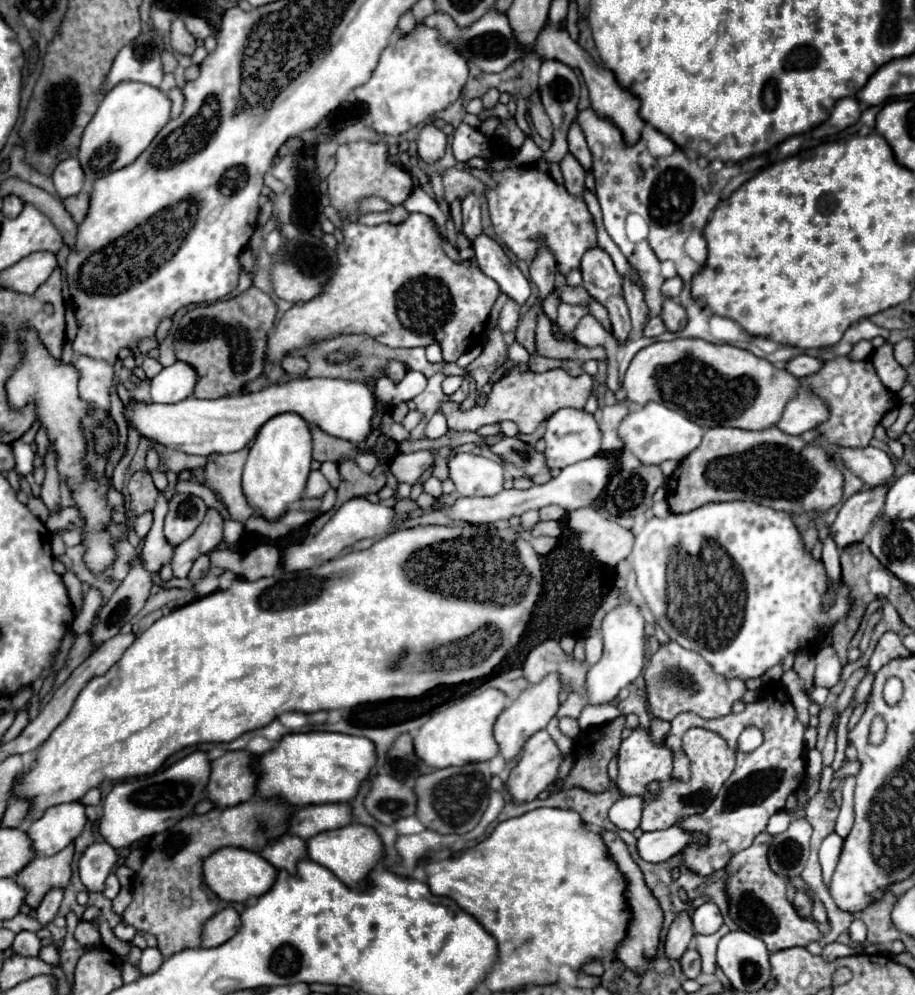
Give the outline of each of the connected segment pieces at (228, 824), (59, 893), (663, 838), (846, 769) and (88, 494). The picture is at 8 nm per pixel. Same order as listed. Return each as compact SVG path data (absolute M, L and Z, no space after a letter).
M254 799L254 803L240 803L236 807L214 807L212 811L204 813L204 815L188 815L184 819L180 819L176 823L176 835L174 831L166 831L160 835L154 835L150 839L150 843L146 845L146 857L144 857L144 865L142 869L136 873L134 881L132 881L132 903L126 907L126 911L122 913L122 919L136 927L138 931L146 931L156 935L158 939L158 949L160 953L168 959L174 953L180 953L184 949L190 947L198 947L200 945L200 931L202 931L202 923L206 919L210 919L218 909L220 909L220 899L206 887L204 877L202 877L202 861L212 855L216 849L220 847L244 847L244 849L252 849L252 851L260 851L264 847L264 843L272 837L280 837L286 833L286 815L292 809L288 805L284 805L282 801L276 799Z
M54 887L54 889L50 889L50 891L44 895L40 907L36 909L36 917L38 917L38 921L40 921L42 925L50 923L50 921L56 917L62 899L64 899L64 889L60 889L60 887Z
M674 825L674 827L664 829L664 831L642 833L642 837L638 837L638 841L636 841L636 849L644 861L662 863L662 861L668 861L672 855L680 853L680 849L684 849L684 845L698 841L698 839L702 841L706 837L684 833L684 829Z
M856 759L856 761L844 761L844 765L840 767L840 771L836 773L836 777L840 777L840 779L844 779L844 777L848 777L848 775L856 775L858 771L860 771L860 767L862 767L862 763Z
M28 331L26 333L26 345L24 345L26 353L24 359L20 363L20 367L16 369L16 373L8 379L8 403L16 409L24 407L28 401L36 403L36 415L40 419L42 425L46 425L48 429L48 437L50 437L50 449L56 449L60 459L58 459L58 471L62 477L66 477L68 489L74 493L76 499L76 507L80 509L80 513L86 517L86 527L82 529L84 535L84 543L88 545L84 561L86 565L94 571L100 573L106 567L112 565L116 551L114 551L114 541L108 537L108 531L104 531L104 525L108 525L110 519L110 507L104 501L104 493L108 491L110 483L108 479L100 479L94 481L92 477L86 475L84 465L82 465L82 457L84 457L84 437L80 431L80 419L88 413L88 405L84 401L80 401L78 397L78 373L76 369L72 369L72 365L64 365L62 361L56 361L48 355L48 351L40 345L40 341L36 341L36 333Z

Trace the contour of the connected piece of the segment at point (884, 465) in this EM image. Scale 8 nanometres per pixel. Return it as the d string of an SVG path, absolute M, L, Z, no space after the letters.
M864 447L864 449L842 449L842 459L856 473L868 487L882 487L892 485L896 475L896 465L890 459L888 453L876 449L876 447Z

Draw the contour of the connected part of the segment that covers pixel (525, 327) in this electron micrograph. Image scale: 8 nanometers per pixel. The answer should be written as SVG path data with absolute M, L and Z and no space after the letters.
M534 305L524 319L520 321L516 329L516 341L526 347L526 351L532 355L534 353L534 329L536 329L536 313L542 309L542 305Z

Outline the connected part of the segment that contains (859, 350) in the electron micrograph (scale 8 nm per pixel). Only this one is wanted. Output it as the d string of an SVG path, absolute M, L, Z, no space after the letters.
M860 341L860 343L856 343L852 347L852 351L850 351L848 357L854 359L854 361L864 361L864 359L870 359L872 351L874 351L874 347L872 347L870 341Z

